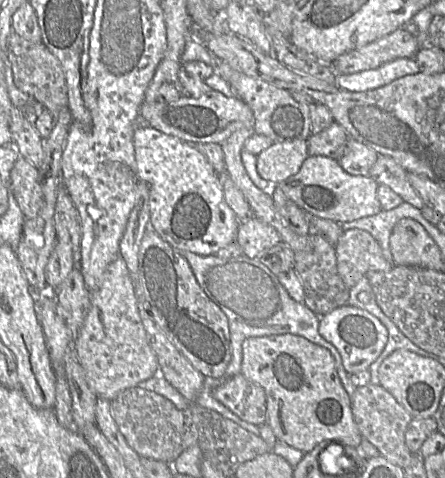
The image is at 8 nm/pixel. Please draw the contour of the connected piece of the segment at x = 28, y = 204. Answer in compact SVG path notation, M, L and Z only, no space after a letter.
M23 157L17 159L11 170L10 189L25 218L36 217L43 205L39 169Z

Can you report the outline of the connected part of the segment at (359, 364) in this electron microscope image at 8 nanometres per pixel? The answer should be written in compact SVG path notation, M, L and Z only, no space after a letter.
M345 305L320 317L318 331L339 352L345 371L349 374L368 370L381 355L388 340L387 328L366 310Z

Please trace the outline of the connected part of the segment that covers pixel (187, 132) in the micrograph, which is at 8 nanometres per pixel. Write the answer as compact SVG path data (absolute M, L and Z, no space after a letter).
M215 90L198 98L181 96L174 102L166 102L160 95L154 102L143 102L139 117L146 125L190 144L222 144L237 130L254 125L253 112L242 99L227 97Z

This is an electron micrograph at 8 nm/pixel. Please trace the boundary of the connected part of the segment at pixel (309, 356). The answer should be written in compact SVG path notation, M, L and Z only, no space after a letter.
M282 334L247 338L242 344L242 353L240 373L265 390L267 423L278 440L303 453L321 444L340 444L353 448L361 444L363 437L352 414L351 396L345 390L334 358L326 348L299 335Z

